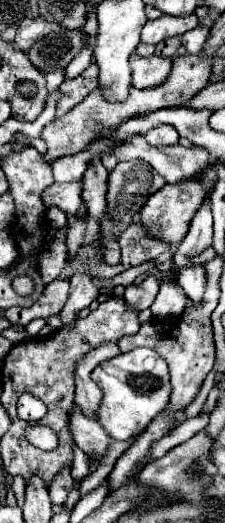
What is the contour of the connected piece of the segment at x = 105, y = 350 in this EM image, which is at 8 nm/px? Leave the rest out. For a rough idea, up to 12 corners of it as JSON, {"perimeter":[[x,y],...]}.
{"perimeter":[[118,344],[88,352],[76,368],[74,404],[98,416],[102,392],[90,378],[102,362],[120,354]]}

